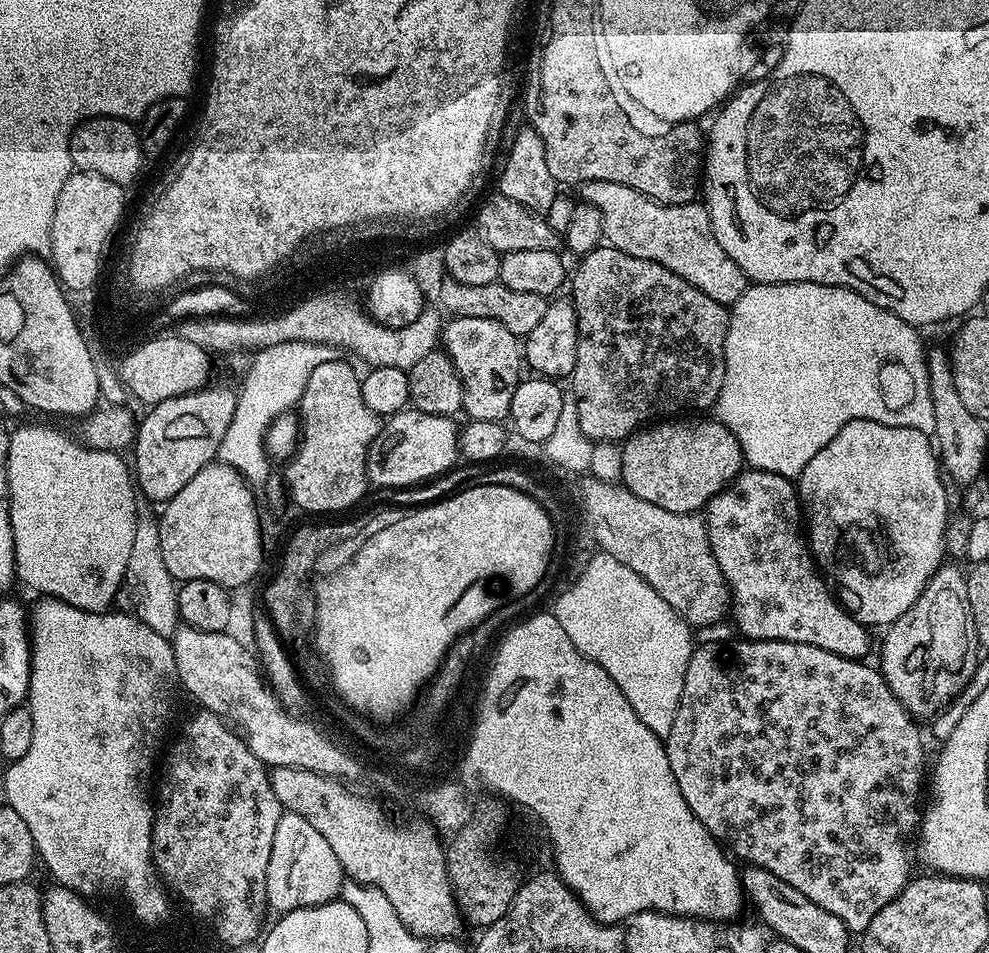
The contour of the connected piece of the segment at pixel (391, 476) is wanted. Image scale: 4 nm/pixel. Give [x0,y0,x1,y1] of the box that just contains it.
[368,407,458,488]

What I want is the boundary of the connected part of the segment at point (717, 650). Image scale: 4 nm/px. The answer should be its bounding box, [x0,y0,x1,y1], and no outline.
[664,638,926,934]

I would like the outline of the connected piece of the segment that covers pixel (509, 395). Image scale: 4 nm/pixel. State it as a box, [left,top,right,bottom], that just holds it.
[442,316,525,421]

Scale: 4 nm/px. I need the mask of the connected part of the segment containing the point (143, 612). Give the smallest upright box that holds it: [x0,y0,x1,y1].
[125,512,177,639]

